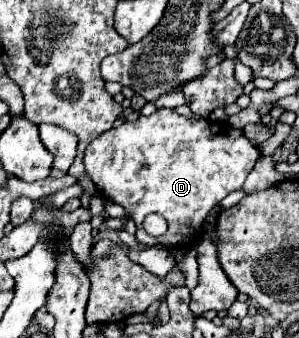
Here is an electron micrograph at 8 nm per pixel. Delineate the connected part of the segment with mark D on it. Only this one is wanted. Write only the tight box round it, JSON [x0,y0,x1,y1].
[84,109,260,247]

